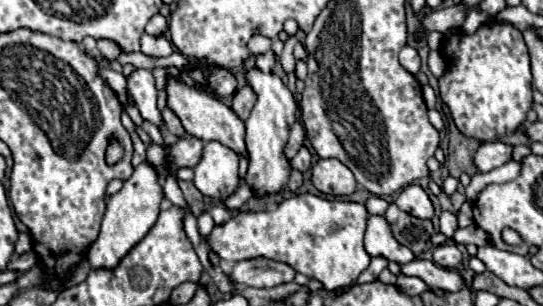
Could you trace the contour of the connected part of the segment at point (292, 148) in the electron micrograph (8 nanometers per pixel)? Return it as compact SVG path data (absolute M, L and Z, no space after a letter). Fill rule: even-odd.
M295 122L293 126L291 126L291 132L289 132L289 142L287 142L287 146L285 146L285 156L287 156L287 160L291 160L295 154L297 154L297 150L303 146L303 140L305 140L305 128L299 124L299 122Z

